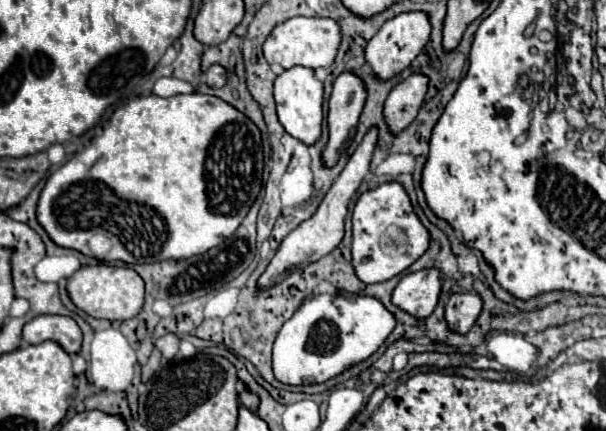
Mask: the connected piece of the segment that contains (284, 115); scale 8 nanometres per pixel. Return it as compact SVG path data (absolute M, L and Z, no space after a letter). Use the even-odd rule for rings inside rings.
M293 66L285 70L275 80L275 102L277 114L283 128L303 144L311 146L321 138L321 124L323 124L323 82L315 78L313 68Z

